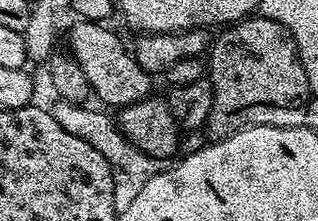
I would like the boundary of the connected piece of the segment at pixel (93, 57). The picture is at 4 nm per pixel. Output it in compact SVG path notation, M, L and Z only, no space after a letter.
M83 19L75 22L77 25L68 33L68 53L75 57L78 66L89 80L89 87L94 94L95 100L101 101L101 106L116 105L123 107L133 105L139 101L145 101L153 92L153 74L147 71L136 62L135 56L126 46L120 42L116 33L111 33L99 21L85 21Z

